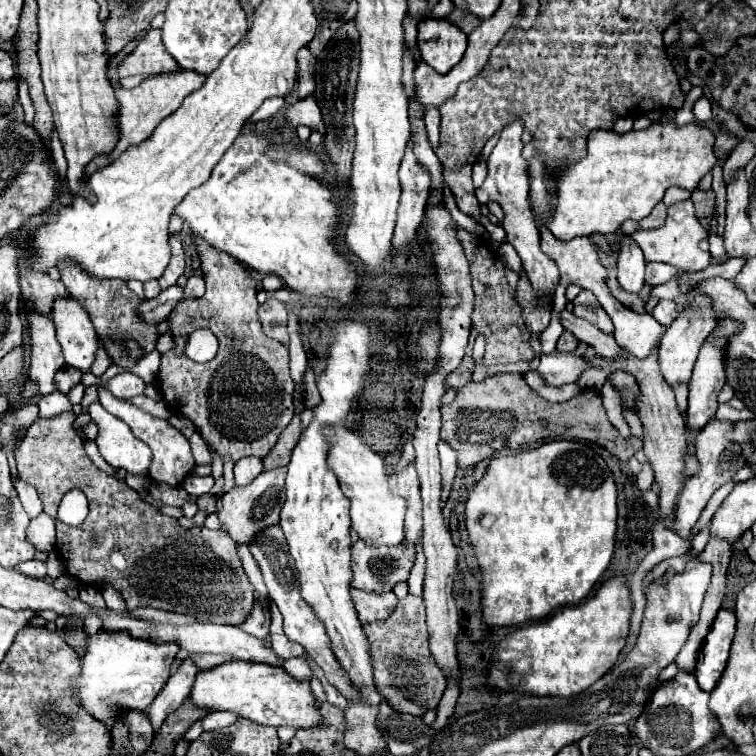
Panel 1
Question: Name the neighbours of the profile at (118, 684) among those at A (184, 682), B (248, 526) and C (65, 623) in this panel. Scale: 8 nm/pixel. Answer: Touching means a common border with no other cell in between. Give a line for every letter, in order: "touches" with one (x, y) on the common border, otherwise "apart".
A: touches (161, 688)
B: apart
C: touches (87, 647)

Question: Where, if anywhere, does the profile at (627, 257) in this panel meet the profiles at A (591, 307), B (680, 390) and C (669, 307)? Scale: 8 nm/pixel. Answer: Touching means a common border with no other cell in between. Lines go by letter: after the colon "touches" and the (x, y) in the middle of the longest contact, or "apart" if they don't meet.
A: apart
B: apart
C: apart

